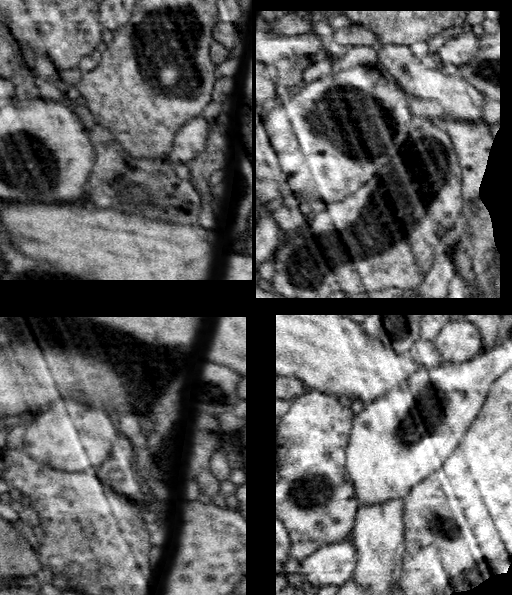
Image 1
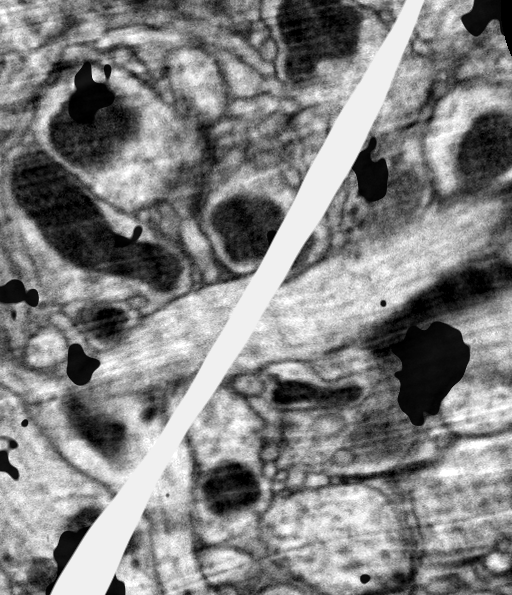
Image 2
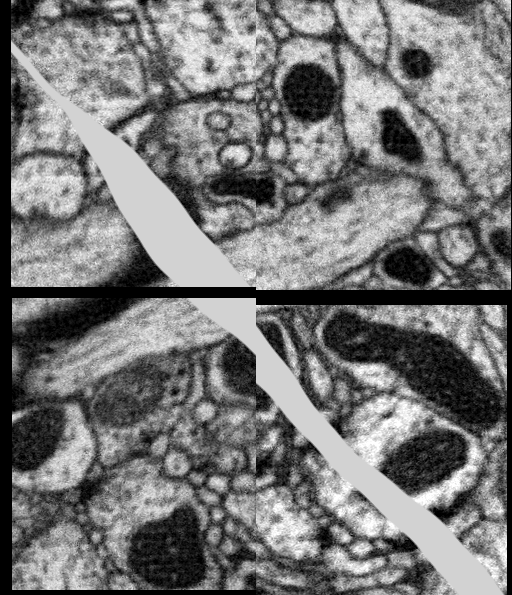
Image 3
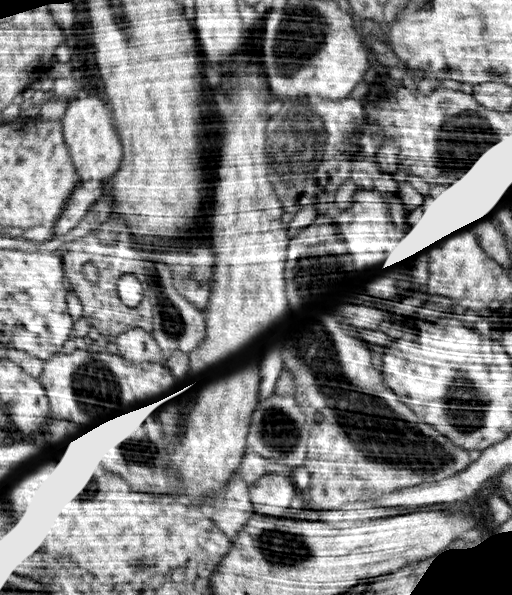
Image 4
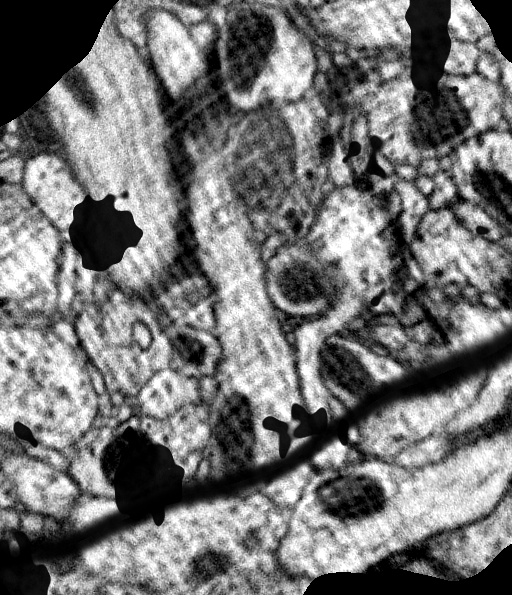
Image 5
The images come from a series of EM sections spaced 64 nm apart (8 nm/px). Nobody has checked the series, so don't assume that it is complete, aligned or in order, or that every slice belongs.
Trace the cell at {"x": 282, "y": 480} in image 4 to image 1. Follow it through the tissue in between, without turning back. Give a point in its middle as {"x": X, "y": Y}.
{"x": 460, "y": 340}

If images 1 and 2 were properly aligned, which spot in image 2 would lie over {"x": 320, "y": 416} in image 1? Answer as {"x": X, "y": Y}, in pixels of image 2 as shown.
{"x": 219, "y": 410}

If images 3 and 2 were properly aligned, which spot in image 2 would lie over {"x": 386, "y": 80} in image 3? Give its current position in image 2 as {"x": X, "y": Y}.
{"x": 153, "y": 517}

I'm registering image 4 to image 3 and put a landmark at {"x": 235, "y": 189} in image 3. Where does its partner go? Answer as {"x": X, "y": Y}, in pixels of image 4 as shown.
{"x": 162, "y": 284}

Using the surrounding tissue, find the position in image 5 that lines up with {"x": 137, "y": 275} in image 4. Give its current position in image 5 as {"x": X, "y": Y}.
{"x": 141, "y": 315}

